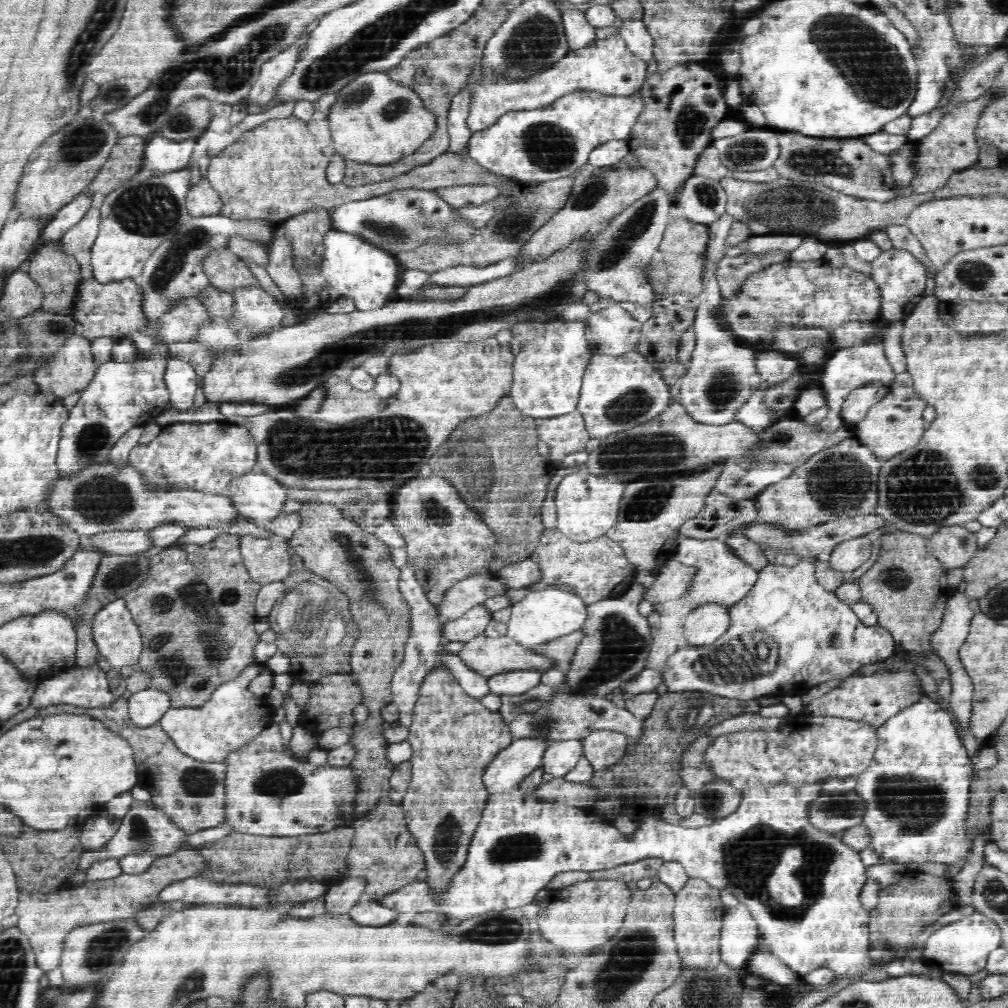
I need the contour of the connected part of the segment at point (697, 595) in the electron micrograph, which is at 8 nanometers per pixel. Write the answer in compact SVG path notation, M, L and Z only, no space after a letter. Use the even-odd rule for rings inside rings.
M680 536L675 542L673 558L686 566L694 567L696 572L691 577L686 592L682 592L679 602L688 608L701 607L707 604L719 604L728 607L738 602L752 588L758 578L758 570L747 564L734 553L723 538L696 540Z

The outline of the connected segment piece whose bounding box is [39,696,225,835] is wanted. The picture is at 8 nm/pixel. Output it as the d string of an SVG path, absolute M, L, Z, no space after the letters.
M125 696L118 698L114 704L106 708L93 709L62 702L50 704L39 710L39 714L42 716L60 712L92 717L104 724L104 727L110 732L126 739L133 750L133 757L137 761L138 785L147 788L152 793L151 804L161 814L166 815L166 818L170 819L170 823L185 831L186 835L200 829L220 826L225 822L222 786L224 766L222 766L222 762L202 762L184 754L159 722L146 728L136 726L130 720Z

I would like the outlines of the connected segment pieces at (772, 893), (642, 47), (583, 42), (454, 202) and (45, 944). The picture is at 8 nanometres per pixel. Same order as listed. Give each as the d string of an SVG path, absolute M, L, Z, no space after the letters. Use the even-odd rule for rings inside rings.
M820 783L811 784L808 787L802 788L774 787L769 788L769 790L752 789L744 791L741 798L742 802L732 814L723 818L713 819L708 825L702 825L698 828L682 828L680 824L672 824L670 821L662 819L659 814L650 813L650 816L643 817L642 820L638 821L638 830L632 832L632 834L623 834L613 825L612 821L608 822L604 818L601 818L600 815L593 813L592 809L587 810L584 807L573 807L558 801L544 801L534 796L525 796L518 787L514 787L512 791L496 793L489 796L478 826L475 828L470 846L467 848L468 852L464 865L457 870L454 876L451 877L451 880L448 881L443 888L436 888L427 881L416 881L413 884L404 886L404 888L396 892L396 894L386 896L386 898L380 902L382 902L382 905L390 906L390 908L398 911L400 914L408 912L410 918L414 918L414 916L420 914L420 912L442 912L444 915L449 916L448 920L450 923L456 925L460 924L460 921L466 920L466 918L470 918L470 916L482 914L482 912L492 910L500 911L504 908L521 908L535 902L535 895L540 890L547 888L548 882L552 880L556 874L565 872L565 870L598 871L615 868L622 864L636 862L642 859L656 858L664 859L665 861L672 860L684 866L685 872L690 880L700 881L719 893L726 892L734 896L740 904L746 908L746 911L752 915L752 918L758 926L760 937L763 938L766 944L769 944L770 950L774 954L777 954L782 959L782 962L787 964L795 974L801 976L808 974L808 972L814 970L814 968L818 968L818 966L828 966L828 968L832 968L832 970L836 972L837 978L847 977L858 972L864 972L864 970L870 968L870 966L876 966L870 964L871 959L868 960L869 957L866 956L871 946L869 937L867 936L867 910L862 907L859 898L860 890L868 878L869 868L864 865L861 851L856 849L852 844L846 844L841 833L836 834L828 832L827 830L822 830L817 827L817 824L813 823L812 817L809 816L809 808L812 807L816 799L820 799L824 794L823 786Z
M621 18L622 25L617 28L617 32L626 42L627 48L636 53L644 60L650 60L653 56L653 36L650 34L646 24L642 20L634 18Z
M566 7L563 25L565 26L567 44L571 50L582 50L597 40L596 27L588 22L584 11Z
M453 185L439 187L434 190L434 195L438 195L442 202L450 205L453 209L466 205L481 205L489 202L492 197L498 196L500 188L495 185Z
M179 848L174 852L155 856L149 868L143 869L140 873L123 872L114 879L100 882L85 881L80 886L53 893L30 892L23 888L19 892L15 908L15 913L18 915L17 928L30 943L36 954L38 966L42 970L52 970L60 962L62 942L72 929L102 920L132 918L136 910L142 910L144 906L156 903L164 887L194 877L202 868L203 864L199 864L198 855L194 854L193 849Z

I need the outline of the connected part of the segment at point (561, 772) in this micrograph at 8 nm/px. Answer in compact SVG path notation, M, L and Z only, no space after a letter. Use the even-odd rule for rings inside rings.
M563 740L546 747L543 758L543 772L555 777L566 777L578 764L583 750L580 741Z

